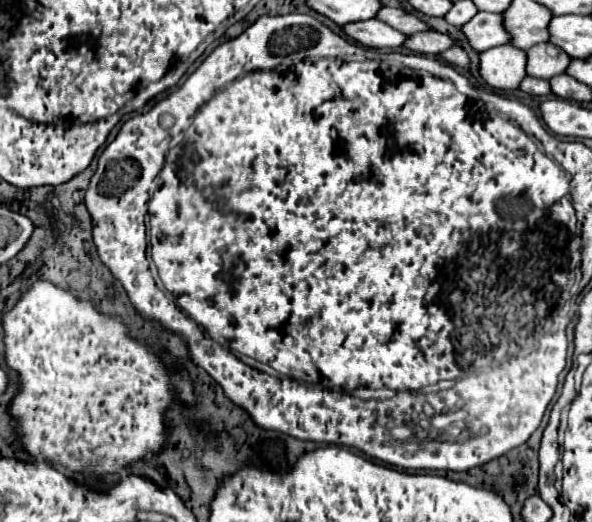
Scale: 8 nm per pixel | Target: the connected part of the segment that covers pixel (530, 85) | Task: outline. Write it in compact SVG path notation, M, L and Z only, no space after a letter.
M527 76L521 86L519 86L523 92L527 94L533 94L533 96L549 96L551 94L551 86L547 80L541 80L541 78L533 78L533 76Z

